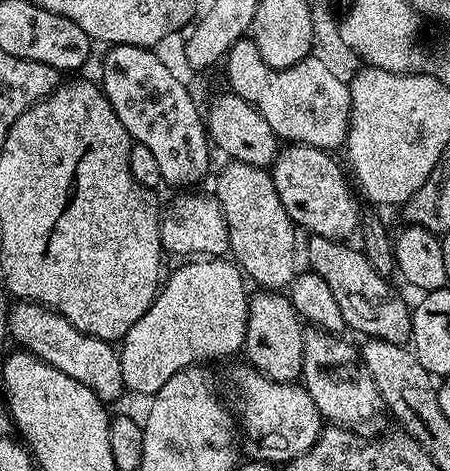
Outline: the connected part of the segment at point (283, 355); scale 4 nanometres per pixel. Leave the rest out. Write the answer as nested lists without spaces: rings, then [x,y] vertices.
[[[258,291],[258,294],[250,297],[248,307],[245,360],[273,381],[297,382],[302,375],[303,328],[303,322],[292,307],[289,296],[278,291]]]

